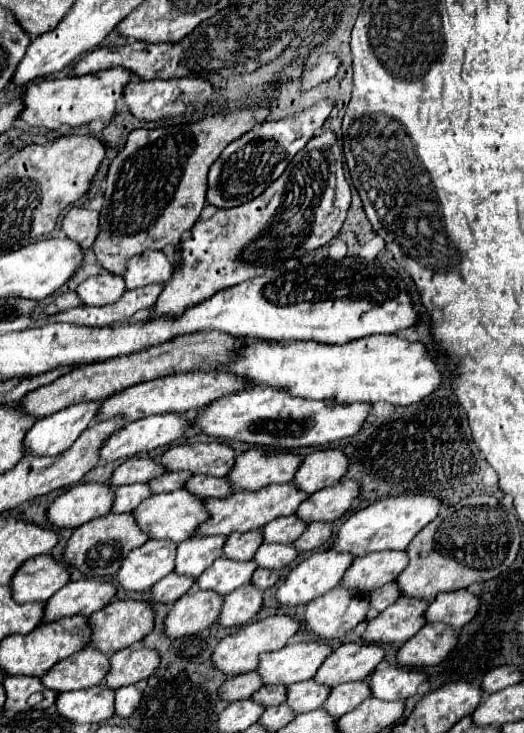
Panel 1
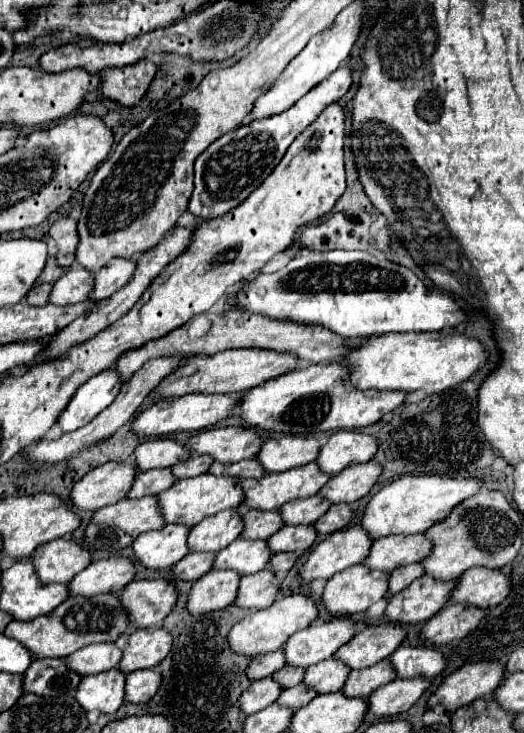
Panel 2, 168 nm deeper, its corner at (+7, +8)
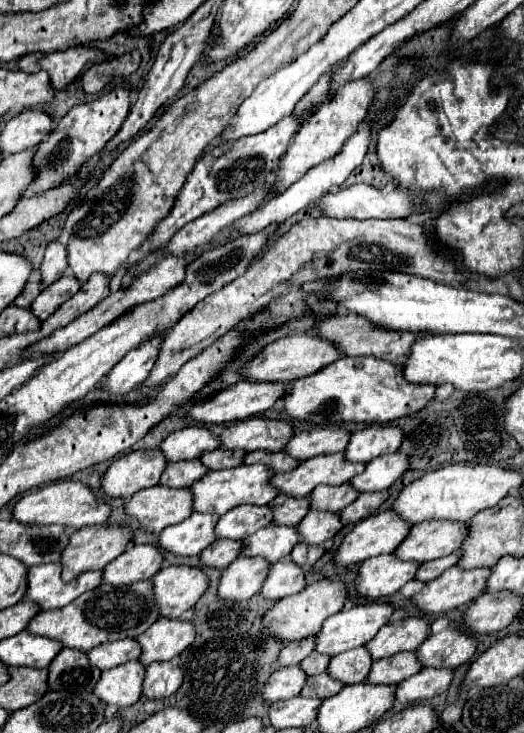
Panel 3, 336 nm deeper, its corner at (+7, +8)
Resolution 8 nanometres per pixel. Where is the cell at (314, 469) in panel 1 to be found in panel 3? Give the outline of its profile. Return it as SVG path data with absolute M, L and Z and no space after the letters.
M368 426L350 436L350 442L344 450L344 458L350 462L368 462L376 456L396 452L400 448L402 432L394 426Z

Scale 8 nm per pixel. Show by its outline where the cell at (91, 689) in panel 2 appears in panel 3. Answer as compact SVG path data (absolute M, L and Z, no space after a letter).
M126 662L112 670L104 670L94 686L94 694L104 704L114 704L118 708L132 706L142 694L144 666L140 662Z

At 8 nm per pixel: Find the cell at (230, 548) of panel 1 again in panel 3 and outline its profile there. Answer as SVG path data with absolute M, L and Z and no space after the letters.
M276 496L268 508L272 510L274 514L274 524L276 526L296 526L306 514L308 514L308 504L310 500L308 498L302 498L302 500L296 500L296 498L290 498L290 496Z

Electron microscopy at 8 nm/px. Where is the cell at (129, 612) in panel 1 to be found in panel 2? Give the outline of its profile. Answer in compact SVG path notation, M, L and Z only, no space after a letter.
M164 578L134 580L122 592L132 624L138 628L158 628L178 602L178 588Z

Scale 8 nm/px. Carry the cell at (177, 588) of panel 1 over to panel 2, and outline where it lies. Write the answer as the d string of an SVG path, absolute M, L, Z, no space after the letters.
M190 552L174 566L174 576L178 580L198 580L212 570L212 560L216 552Z

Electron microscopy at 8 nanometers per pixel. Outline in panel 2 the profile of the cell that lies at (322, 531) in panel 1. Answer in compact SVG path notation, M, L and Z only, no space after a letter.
M334 504L330 508L330 512L326 512L324 518L320 518L314 526L316 526L318 534L326 536L326 534L332 534L332 532L348 526L352 522L354 514L356 512L352 510L352 506L348 506L348 504Z

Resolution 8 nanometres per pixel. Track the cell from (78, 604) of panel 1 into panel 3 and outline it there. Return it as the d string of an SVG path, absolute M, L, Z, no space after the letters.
M130 546L116 560L104 566L102 582L110 586L124 586L138 580L148 580L160 570L162 560L164 556L156 546Z

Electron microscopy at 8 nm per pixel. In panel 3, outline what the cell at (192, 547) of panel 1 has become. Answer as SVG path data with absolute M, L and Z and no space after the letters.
M236 506L228 510L224 516L220 516L214 534L218 540L230 538L230 540L244 540L252 532L268 526L272 522L272 512L268 506Z

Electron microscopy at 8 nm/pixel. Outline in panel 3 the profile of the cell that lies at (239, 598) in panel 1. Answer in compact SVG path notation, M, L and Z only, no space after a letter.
M290 558L278 560L270 566L268 576L260 588L260 596L266 600L280 600L292 596L304 588L304 570L290 562Z

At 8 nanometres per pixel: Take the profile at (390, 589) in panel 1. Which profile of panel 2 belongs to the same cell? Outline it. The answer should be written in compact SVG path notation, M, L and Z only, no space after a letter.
M408 564L404 568L396 568L390 574L390 594L398 594L404 590L408 584L412 584L416 578L424 576L424 566L422 564Z

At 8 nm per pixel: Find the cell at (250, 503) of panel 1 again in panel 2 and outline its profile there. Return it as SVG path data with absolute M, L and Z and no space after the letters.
M310 462L298 468L290 468L288 472L266 474L260 480L242 480L240 486L244 488L244 504L248 508L278 510L290 500L318 494L330 478L332 476L326 472L320 472L320 466L316 462Z

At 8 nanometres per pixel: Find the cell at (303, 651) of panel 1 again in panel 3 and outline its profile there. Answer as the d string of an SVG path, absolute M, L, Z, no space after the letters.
M370 602L370 604L358 604L350 610L342 610L334 616L330 616L322 628L314 634L314 650L318 654L328 654L328 656L334 656L334 654L342 654L346 650L352 650L352 648L358 648L358 646L364 646L368 640L372 640L376 636L376 632L388 622L390 614L394 612L394 608L390 604L380 604L380 602Z

